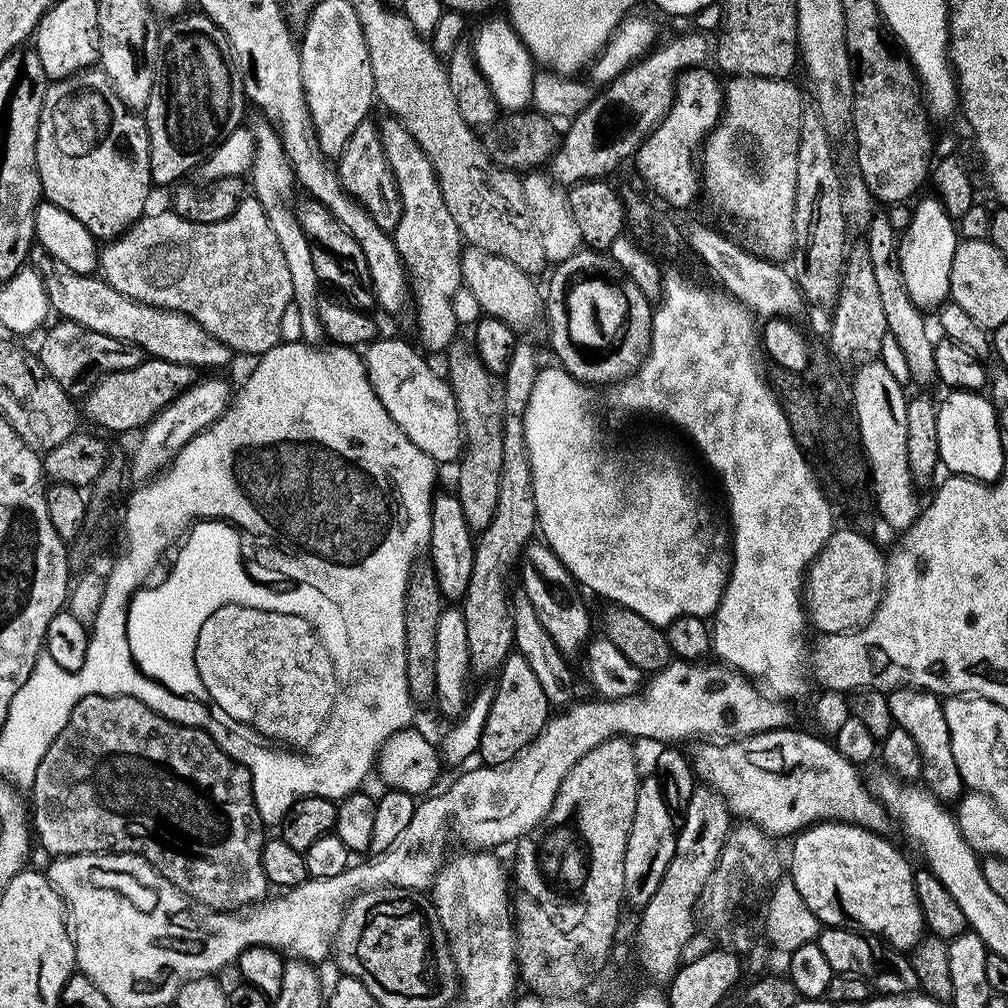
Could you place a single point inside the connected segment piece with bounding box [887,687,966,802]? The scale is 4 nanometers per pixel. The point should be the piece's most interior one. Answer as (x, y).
(921, 713)

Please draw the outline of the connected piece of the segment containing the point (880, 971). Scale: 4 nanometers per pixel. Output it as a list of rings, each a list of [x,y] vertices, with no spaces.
[[[825,927],[819,934],[818,943],[822,954],[830,961],[833,973],[867,980],[877,993],[898,996],[915,993],[920,987],[918,974],[914,974],[914,966],[907,955],[883,956],[882,953],[876,952],[882,947],[881,941],[856,928]]]

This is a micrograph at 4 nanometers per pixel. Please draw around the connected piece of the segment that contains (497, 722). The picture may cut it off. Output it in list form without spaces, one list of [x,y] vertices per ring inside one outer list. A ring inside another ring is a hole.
[[[518,654],[508,655],[498,669],[495,683],[497,694],[494,695],[493,705],[489,707],[489,717],[482,730],[478,751],[479,758],[484,759],[483,763],[488,766],[511,762],[536,741],[550,719],[550,705],[542,691],[542,682],[538,682],[526,658]]]

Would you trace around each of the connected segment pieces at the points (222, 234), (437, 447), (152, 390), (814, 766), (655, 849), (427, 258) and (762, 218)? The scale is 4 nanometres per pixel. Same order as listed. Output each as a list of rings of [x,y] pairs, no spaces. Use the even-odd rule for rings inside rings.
[[[245,198],[230,218],[213,224],[190,222],[171,210],[160,212],[157,216],[145,214],[99,249],[98,272],[105,283],[131,300],[189,316],[231,348],[233,353],[249,352],[252,358],[269,352],[281,343],[282,313],[288,304],[293,303],[285,255],[255,198]]]
[[[377,338],[363,349],[362,359],[368,370],[368,381],[382,406],[386,406],[386,414],[394,418],[420,453],[430,454],[433,461],[441,460],[444,464],[459,461],[466,437],[456,396],[447,379],[441,373],[439,376],[404,340]]]
[[[145,358],[134,370],[112,372],[109,376],[100,376],[91,385],[88,397],[84,400],[82,416],[92,424],[105,428],[108,432],[128,432],[131,428],[143,429],[149,420],[153,420],[180,392],[185,392],[198,380],[197,369],[182,366],[178,362]]]
[[[776,728],[726,743],[701,743],[704,745],[692,754],[693,771],[707,787],[723,794],[732,815],[757,825],[773,838],[793,837],[823,820],[841,820],[887,833],[891,817],[866,788],[855,763],[825,737],[791,728]]]
[[[645,775],[636,785],[634,802],[634,822],[630,822],[630,838],[626,838],[626,858],[622,866],[624,879],[624,900],[632,903],[636,910],[642,910],[658,890],[662,877],[666,875],[666,866],[674,858],[674,846],[678,820],[663,797],[662,786],[655,775]]]
[[[388,119],[379,125],[379,129],[380,141],[402,202],[402,218],[394,233],[396,249],[408,274],[414,304],[416,300],[416,332],[430,351],[443,353],[458,336],[452,299],[462,287],[462,237],[458,226],[454,226],[454,218],[450,218],[430,158],[399,120]]]
[[[734,76],[727,81],[724,91],[724,111],[720,114],[720,122],[715,124],[709,132],[707,140],[702,145],[702,188],[705,193],[709,192],[720,203],[724,212],[729,212],[740,223],[744,231],[743,243],[747,245],[751,253],[764,257],[766,260],[784,262],[792,255],[794,248],[794,198],[798,186],[798,134],[802,126],[802,114],[806,107],[804,96],[792,85],[791,79],[771,80],[770,78],[758,78],[757,76]]]

